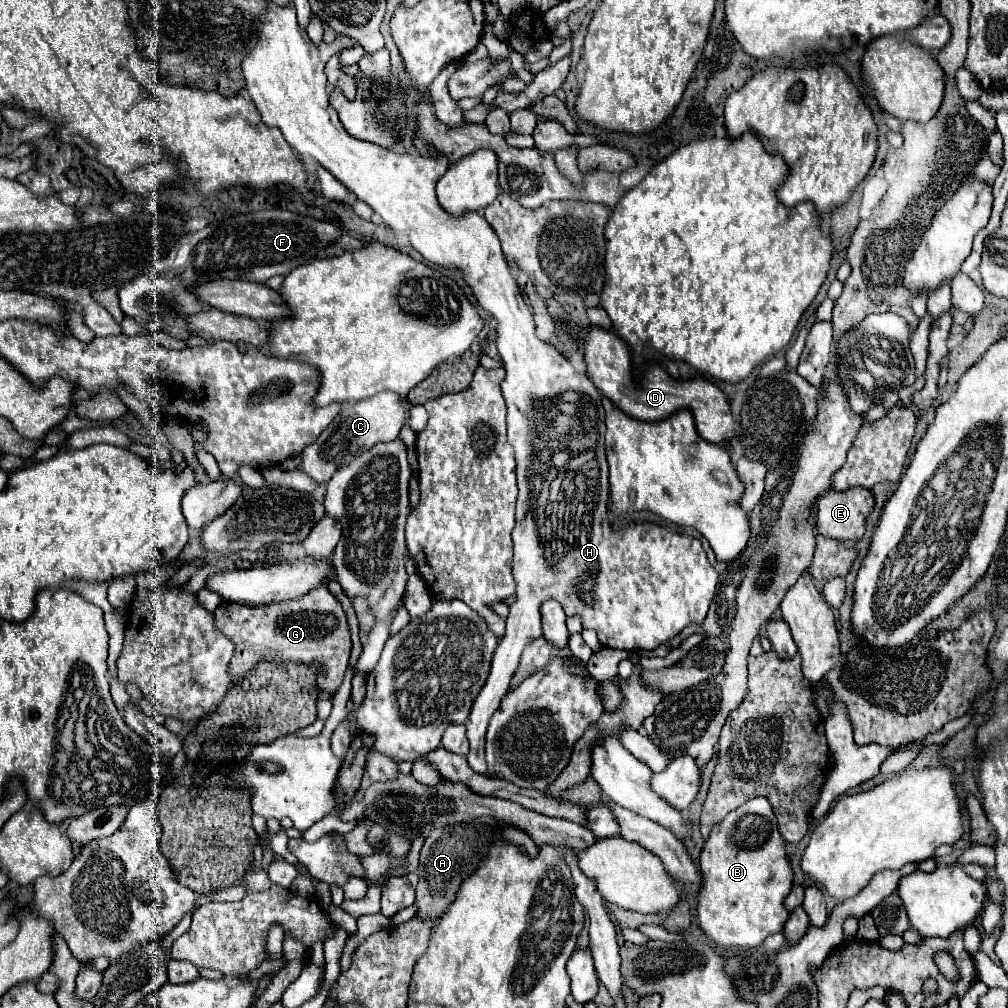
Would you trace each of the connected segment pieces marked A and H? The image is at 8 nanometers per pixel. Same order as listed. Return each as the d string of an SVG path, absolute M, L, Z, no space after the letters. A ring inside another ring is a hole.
M477 818L471 822L451 824L449 828L443 828L439 832L433 832L423 848L419 858L419 882L417 882L417 916L419 920L431 920L437 922L443 918L447 908L453 904L463 880L471 876L485 858L485 854L491 850L493 844L505 842L503 830L507 828L507 822L495 820L495 818Z
M269 4L271 8L261 16L261 38L257 42L257 46L249 52L249 56L245 56L243 60L243 76L245 76L245 82L247 82L247 90L251 94L251 100L255 102L255 106L259 108L261 116L263 116L263 122L269 126L269 128L279 128L283 138L287 140L287 144L299 152L301 158L311 158L315 164L323 166L325 170L329 170L337 180L341 180L359 200L363 200L365 204L369 204L373 208L375 214L381 216L381 220L393 230L393 232L399 232L403 236L409 238L411 246L431 264L437 264L437 266L443 266L443 268L449 268L453 272L459 272L461 278L465 280L465 284L471 288L473 296L477 298L477 302L481 304L481 308L491 314L495 320L497 320L497 326L495 326L495 344L497 344L497 350L499 350L499 356L501 356L501 362L503 362L503 368L507 370L507 376L501 384L501 390L503 390L503 398L507 402L507 408L509 408L509 414L507 414L507 440L509 444L513 446L515 450L515 460L517 460L517 486L519 486L519 496L517 496L517 526L513 530L513 544L515 544L515 556L513 556L513 576L515 576L515 582L517 582L517 600L515 604L511 604L511 612L507 616L507 632L503 636L503 640L499 642L497 650L495 650L495 656L491 660L491 672L489 672L489 678L483 686L483 690L479 692L475 704L473 704L473 710L469 714L469 720L467 720L467 734L469 734L469 754L467 754L467 764L471 766L471 770L479 772L479 774L487 774L487 766L485 766L485 732L487 732L487 724L491 720L491 716L497 712L499 704L501 704L501 696L507 694L509 690L509 682L511 682L511 676L515 674L517 666L519 666L519 658L525 650L527 644L531 644L531 640L537 640L539 636L543 636L543 630L541 630L541 604L543 600L557 600L561 602L563 610L567 616L583 616L583 628L591 628L599 634L599 642L601 646L605 648L621 648L621 650L655 650L659 644L671 640L673 636L677 636L685 626L693 624L693 622L703 622L705 616L707 616L707 610L709 610L709 604L717 592L717 580L719 580L719 574L717 570L711 566L711 562L707 560L707 554L705 550L701 548L701 542L693 536L687 536L687 534L677 534L677 532L671 532L667 528L661 528L661 526L655 526L655 524L633 524L625 530L611 530L609 522L607 522L607 496L609 496L609 482L607 482L607 460L605 460L605 410L601 406L601 398L599 398L599 390L593 386L593 382L577 372L569 360L565 360L555 348L547 346L545 342L541 342L537 336L535 336L535 322L533 322L533 314L529 312L527 304L523 302L523 296L519 292L519 286L503 258L503 252L501 252L501 244L499 244L499 238L497 234L489 228L487 220L477 214L477 212L471 212L467 214L465 218L453 218L449 216L437 202L437 196L435 196L435 184L437 180L447 172L447 160L441 156L437 160L433 158L423 158L423 156L417 156L417 154L407 154L407 152L397 152L397 150L389 150L389 148L383 148L383 146L377 146L377 144L371 144L371 142L365 142L365 140L357 140L353 138L351 134L347 134L347 130L343 128L341 120L339 120L339 114L331 108L329 104L329 92L327 92L327 78L323 74L323 68L327 64L327 60L337 54L339 50L343 50L343 44L353 44L355 40L351 38L339 38L331 44L321 44L319 48L309 40L307 32L297 24L297 16L295 16L295 8L293 6L275 6L275 4ZM563 392L581 392L581 396L587 396L589 400L589 406L581 408L579 402L573 402L573 396L565 396Z

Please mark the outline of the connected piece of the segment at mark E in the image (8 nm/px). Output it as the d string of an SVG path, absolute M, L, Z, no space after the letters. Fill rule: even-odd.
M865 488L825 492L815 500L815 532L833 540L857 542L865 534L865 518L873 504L873 496Z

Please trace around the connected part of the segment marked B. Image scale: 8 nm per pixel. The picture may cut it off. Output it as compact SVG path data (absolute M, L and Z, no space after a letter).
M753 798L735 808L723 822L715 824L705 842L701 856L699 856L699 870L701 870L701 890L697 894L697 918L699 928L705 932L719 946L731 948L755 948L767 936L777 934L783 930L787 922L787 910L783 906L785 896L791 892L793 872L787 860L785 842L777 830L777 818L771 810L767 798Z

